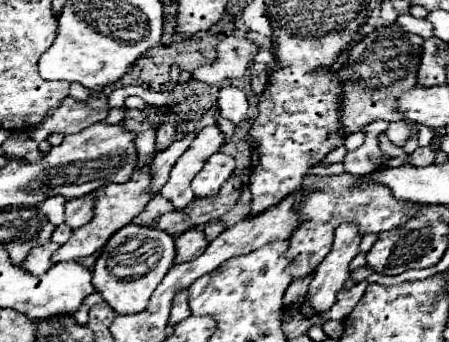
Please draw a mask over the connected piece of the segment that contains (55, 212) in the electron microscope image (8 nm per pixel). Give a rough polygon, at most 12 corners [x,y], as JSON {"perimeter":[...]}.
{"perimeter":[[61,195],[39,203],[53,225],[63,223],[65,201]]}

